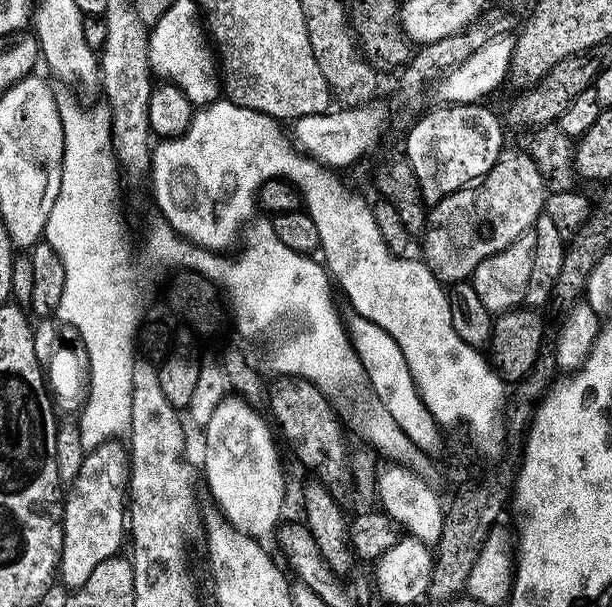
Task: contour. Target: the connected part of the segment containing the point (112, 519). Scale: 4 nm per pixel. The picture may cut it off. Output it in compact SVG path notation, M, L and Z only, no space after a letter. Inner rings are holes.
M111 440L100 444L96 447L95 450L89 451L85 455L83 460L83 466L80 468L79 474L76 476L74 482L69 483L68 490L70 490L70 495L65 495L64 505L60 510L60 521L62 523L62 555L58 561L58 573L57 577L60 579L60 582L63 582L64 585L70 586L71 591L79 590L80 587L84 584L84 580L88 580L88 576L92 576L92 571L96 568L96 564L100 564L100 560L106 560L108 558L115 557L119 550L118 548L123 547L125 538L126 538L126 505L128 502L128 483L130 480L130 452L125 445L121 446L121 441Z

